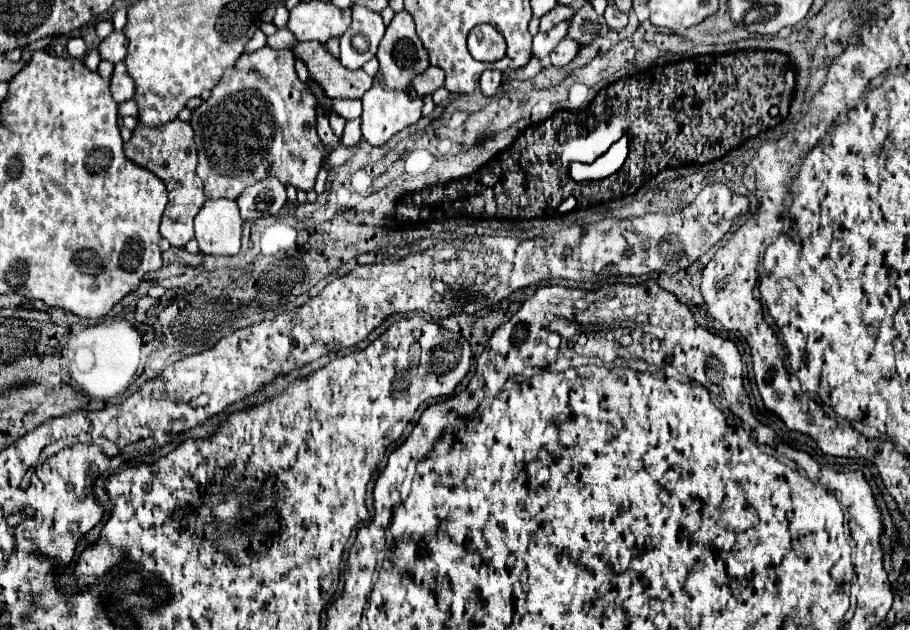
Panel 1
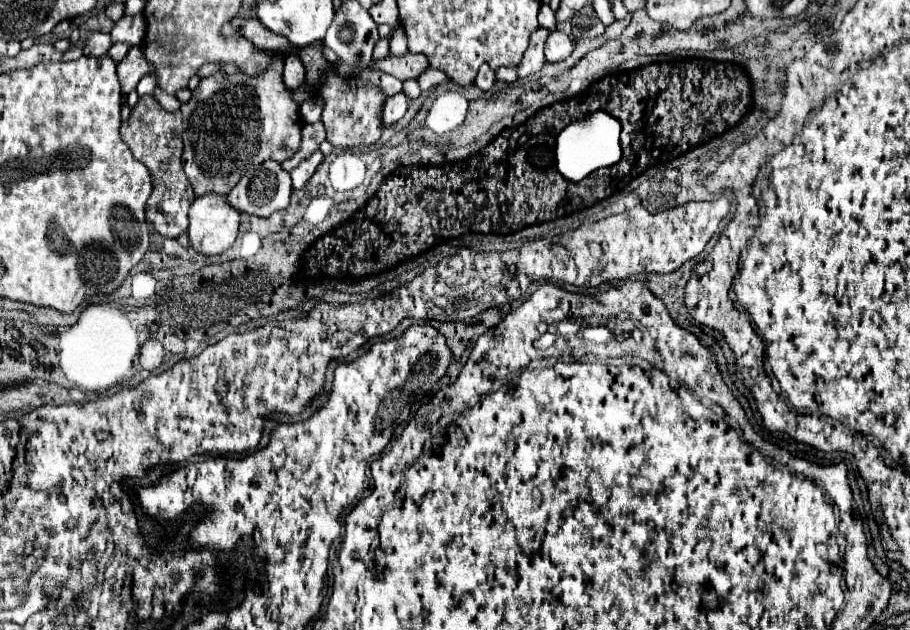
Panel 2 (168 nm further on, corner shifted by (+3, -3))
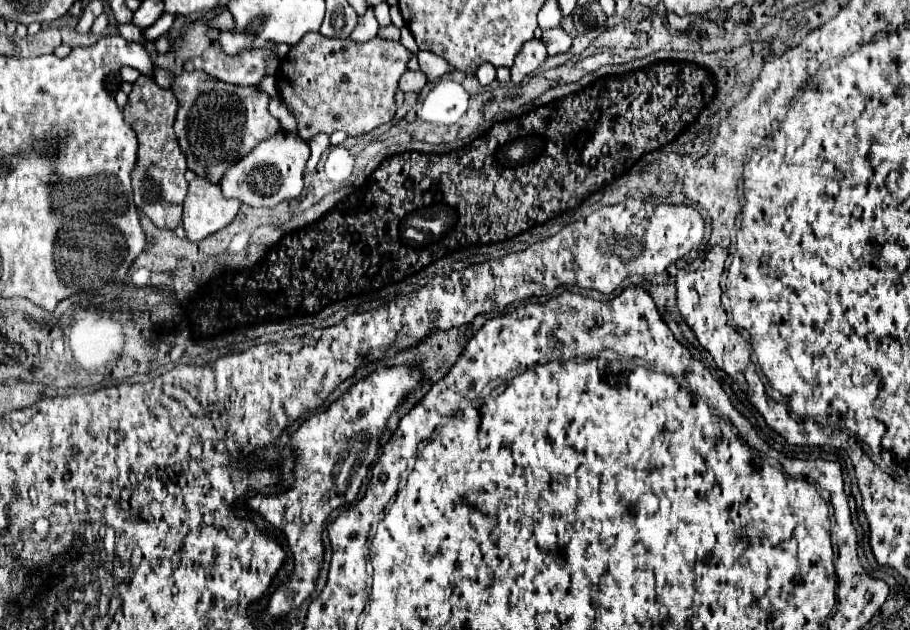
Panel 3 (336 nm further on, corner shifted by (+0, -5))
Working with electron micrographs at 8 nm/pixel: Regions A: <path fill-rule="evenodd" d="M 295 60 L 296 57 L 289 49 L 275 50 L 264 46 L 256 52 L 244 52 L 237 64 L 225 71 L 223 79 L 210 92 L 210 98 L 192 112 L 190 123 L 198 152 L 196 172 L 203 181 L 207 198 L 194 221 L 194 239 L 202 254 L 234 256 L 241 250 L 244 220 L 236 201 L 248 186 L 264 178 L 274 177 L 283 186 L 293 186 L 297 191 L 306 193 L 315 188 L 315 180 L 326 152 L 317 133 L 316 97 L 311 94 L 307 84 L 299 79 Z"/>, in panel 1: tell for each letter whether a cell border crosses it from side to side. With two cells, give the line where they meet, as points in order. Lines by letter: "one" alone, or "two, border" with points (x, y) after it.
A: two, border (207, 199), (224, 197), (235, 201)

